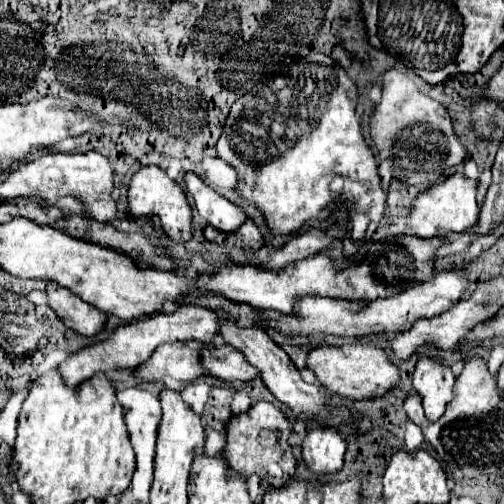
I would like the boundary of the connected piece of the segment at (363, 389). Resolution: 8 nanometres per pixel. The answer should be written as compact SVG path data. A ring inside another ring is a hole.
M354 343L342 347L316 347L308 355L308 369L316 373L316 379L332 393L350 399L376 399L386 395L400 381L400 369L388 359L386 351L376 343Z

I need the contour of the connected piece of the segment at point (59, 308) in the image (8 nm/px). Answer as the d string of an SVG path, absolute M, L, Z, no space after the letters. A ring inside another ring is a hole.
M48 281L46 295L48 295L50 309L72 331L76 331L80 335L88 335L88 337L94 337L96 333L102 331L106 315L100 309L96 309L90 303L82 301L78 295L70 293L68 289L60 287L54 281Z

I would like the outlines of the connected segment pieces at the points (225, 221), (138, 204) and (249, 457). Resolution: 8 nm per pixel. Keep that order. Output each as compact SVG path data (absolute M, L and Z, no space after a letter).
M186 173L186 187L194 197L200 217L208 225L212 225L224 233L232 233L234 229L244 225L244 221L248 219L246 211L240 205L232 203L230 199L226 199L224 195L214 191L198 175Z
M144 165L132 177L130 189L128 189L128 207L130 207L132 219L136 221L158 217L166 235L178 243L188 241L192 237L192 209L188 205L188 197L182 191L182 187L174 179L170 179L164 169L156 165Z
M260 401L254 407L250 407L246 413L240 413L232 417L226 425L228 431L228 443L224 447L224 455L232 467L232 471L250 477L252 473L258 473L264 481L268 481L274 487L282 487L294 477L296 471L296 457L288 443L288 437L292 433L292 423L280 411L268 401Z

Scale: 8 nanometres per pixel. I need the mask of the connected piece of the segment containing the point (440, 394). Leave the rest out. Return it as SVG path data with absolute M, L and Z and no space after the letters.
M428 355L418 359L412 385L414 391L422 395L424 413L430 421L436 421L444 413L446 403L454 397L454 381L456 377L450 365Z

